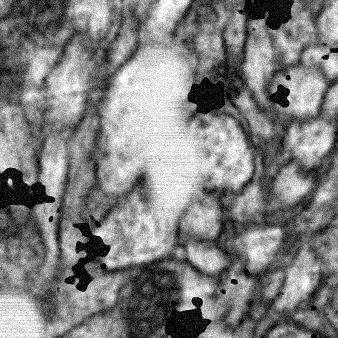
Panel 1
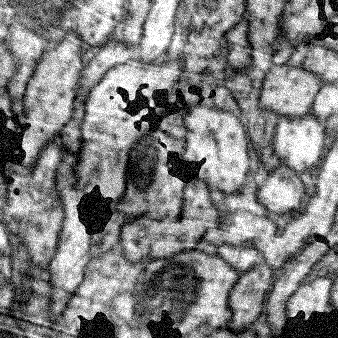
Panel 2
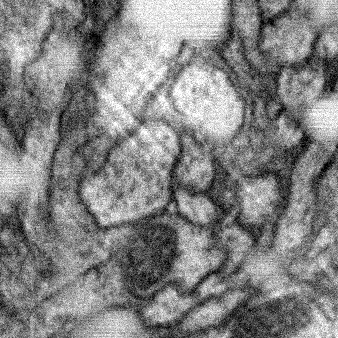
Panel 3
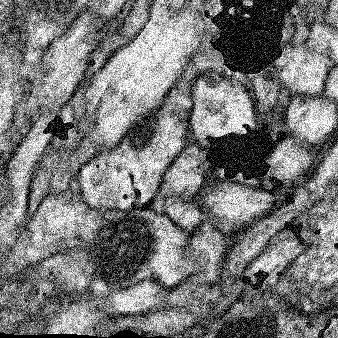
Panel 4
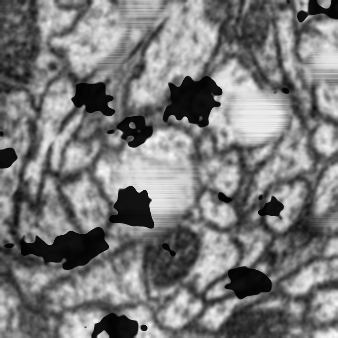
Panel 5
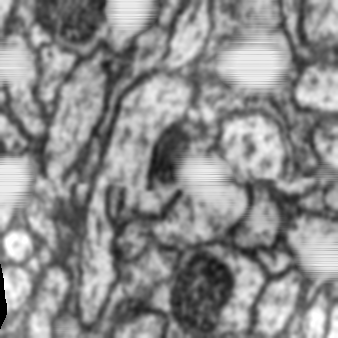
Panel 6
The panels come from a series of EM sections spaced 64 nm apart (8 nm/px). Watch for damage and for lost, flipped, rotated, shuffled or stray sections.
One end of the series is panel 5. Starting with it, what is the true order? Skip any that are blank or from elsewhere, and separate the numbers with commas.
5, 3, 1, 4, 2, 6

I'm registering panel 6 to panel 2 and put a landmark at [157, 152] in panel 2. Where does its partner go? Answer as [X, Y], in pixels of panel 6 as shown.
[187, 151]

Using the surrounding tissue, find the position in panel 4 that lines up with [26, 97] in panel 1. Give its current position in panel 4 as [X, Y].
[30, 57]

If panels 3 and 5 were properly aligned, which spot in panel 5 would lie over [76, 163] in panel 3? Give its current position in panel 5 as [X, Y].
[92, 146]

